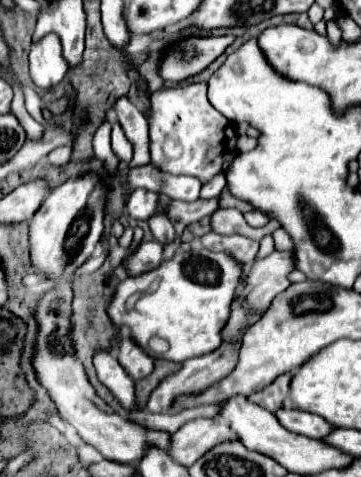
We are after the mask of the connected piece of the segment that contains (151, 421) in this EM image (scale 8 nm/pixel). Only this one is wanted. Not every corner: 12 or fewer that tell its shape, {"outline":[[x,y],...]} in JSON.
{"outline":[[219,404],[198,406],[170,414],[130,412],[133,422],[174,434],[187,421],[212,418]]}

